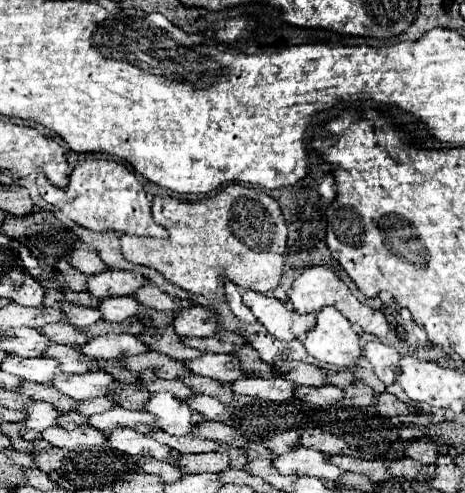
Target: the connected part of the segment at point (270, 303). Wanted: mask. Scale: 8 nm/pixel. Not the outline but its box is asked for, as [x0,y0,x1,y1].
[243,289,315,339]

